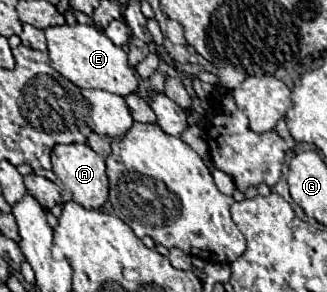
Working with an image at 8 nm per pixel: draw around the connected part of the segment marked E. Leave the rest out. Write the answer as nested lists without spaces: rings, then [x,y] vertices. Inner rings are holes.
[[[63,24],[51,26],[45,30],[47,48],[51,58],[51,68],[57,70],[63,78],[71,80],[79,88],[99,88],[119,96],[129,96],[137,92],[139,78],[127,62],[127,52],[115,46],[103,32],[89,24]]]

